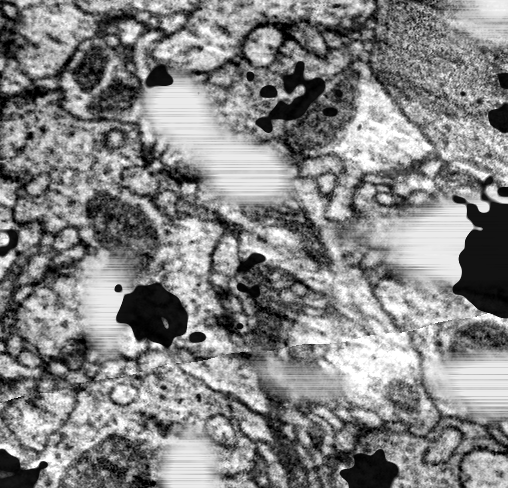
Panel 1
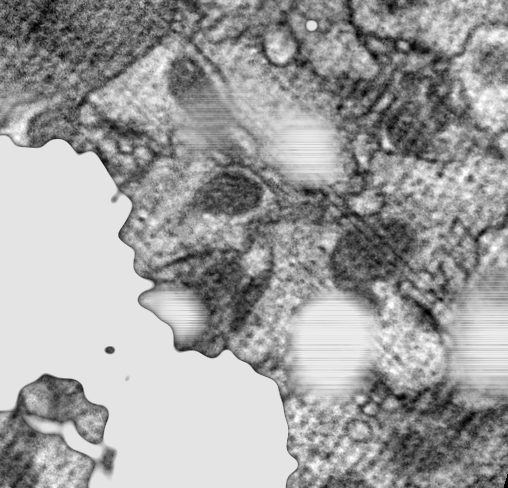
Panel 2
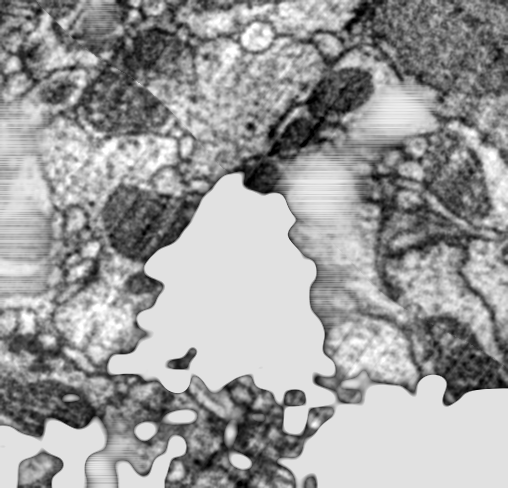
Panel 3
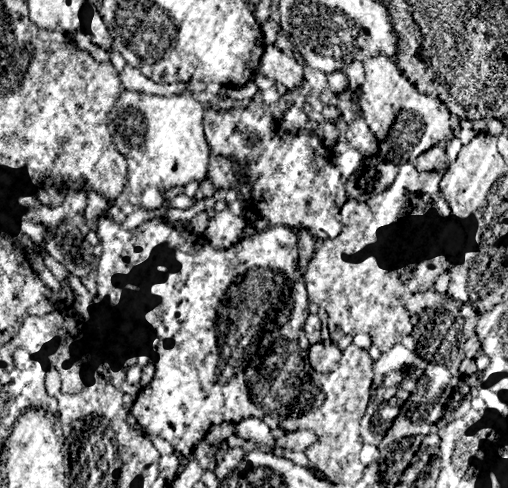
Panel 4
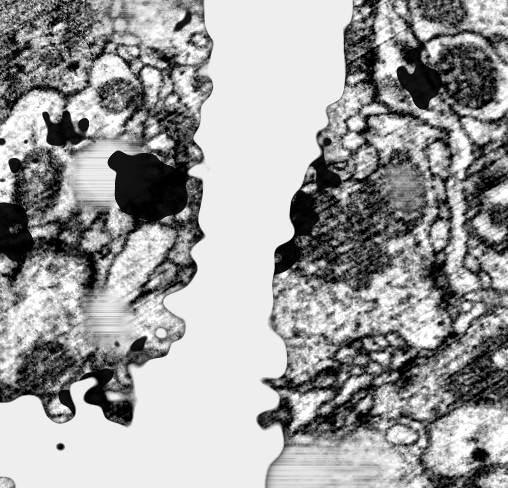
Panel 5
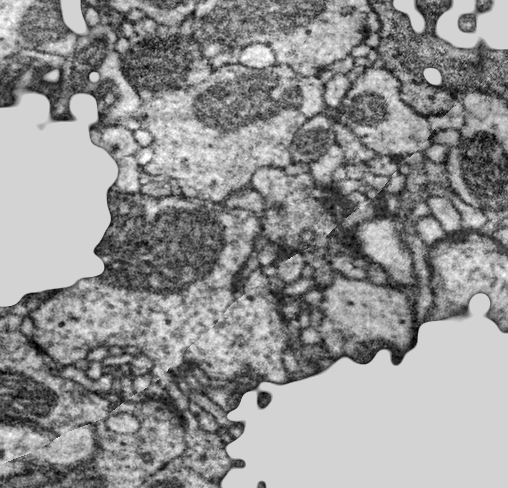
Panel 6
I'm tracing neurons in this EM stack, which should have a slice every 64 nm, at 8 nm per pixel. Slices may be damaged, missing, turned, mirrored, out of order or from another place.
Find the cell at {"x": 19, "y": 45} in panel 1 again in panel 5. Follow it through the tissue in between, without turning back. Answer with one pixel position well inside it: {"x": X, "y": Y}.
{"x": 443, "y": 7}

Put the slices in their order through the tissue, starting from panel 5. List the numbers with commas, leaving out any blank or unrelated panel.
5, 6, 4, 3, 2, 1

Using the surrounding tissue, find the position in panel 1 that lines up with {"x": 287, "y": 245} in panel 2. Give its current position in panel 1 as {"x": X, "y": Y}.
{"x": 202, "y": 240}

